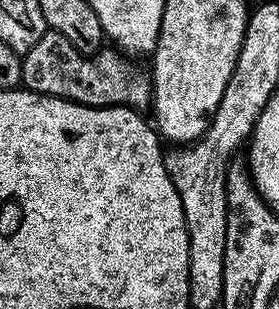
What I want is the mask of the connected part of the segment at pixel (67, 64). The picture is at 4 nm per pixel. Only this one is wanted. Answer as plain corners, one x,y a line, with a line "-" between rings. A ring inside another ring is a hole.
48,30
35,49
24,55
21,61
23,77
21,82
24,90
34,91
40,95
51,95
54,99
69,99
73,103
81,103
84,107
131,107
145,109
153,102
153,85
151,75
137,63
132,63
128,54
117,49
101,49
94,55
84,55
63,35
57,31

